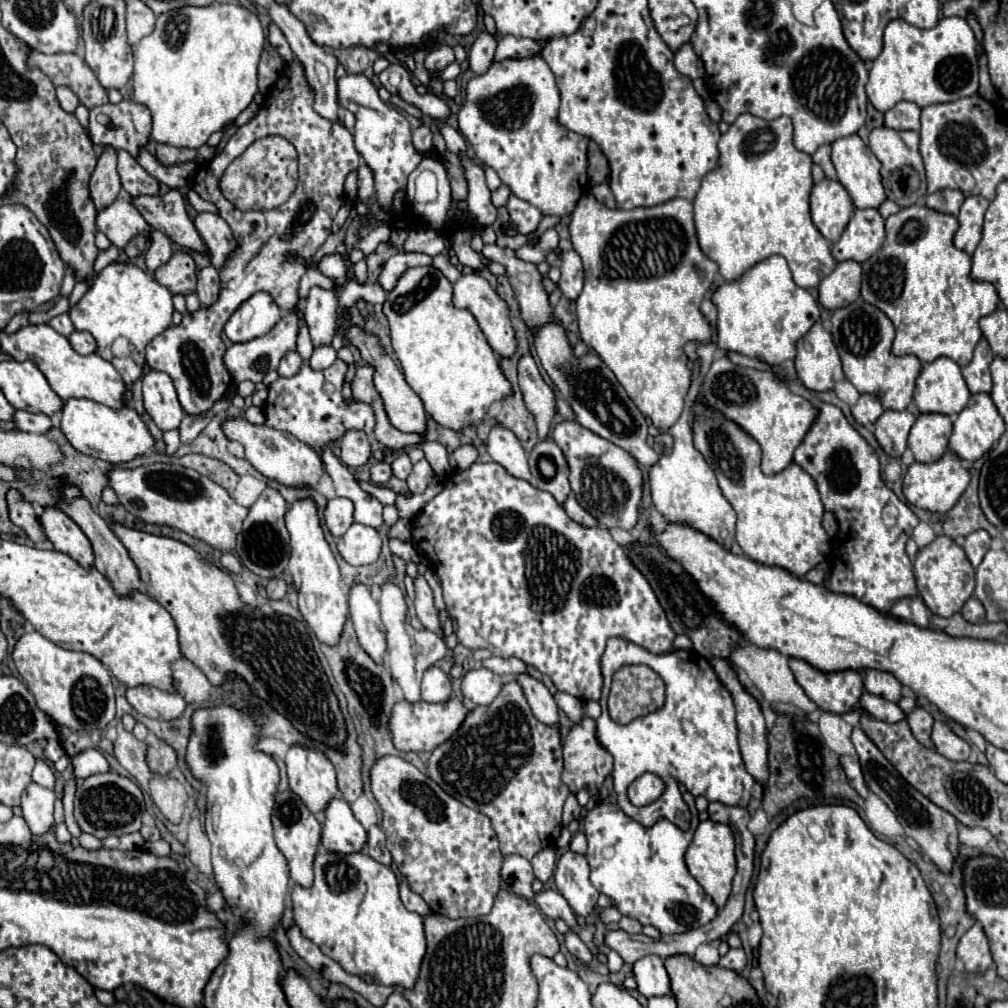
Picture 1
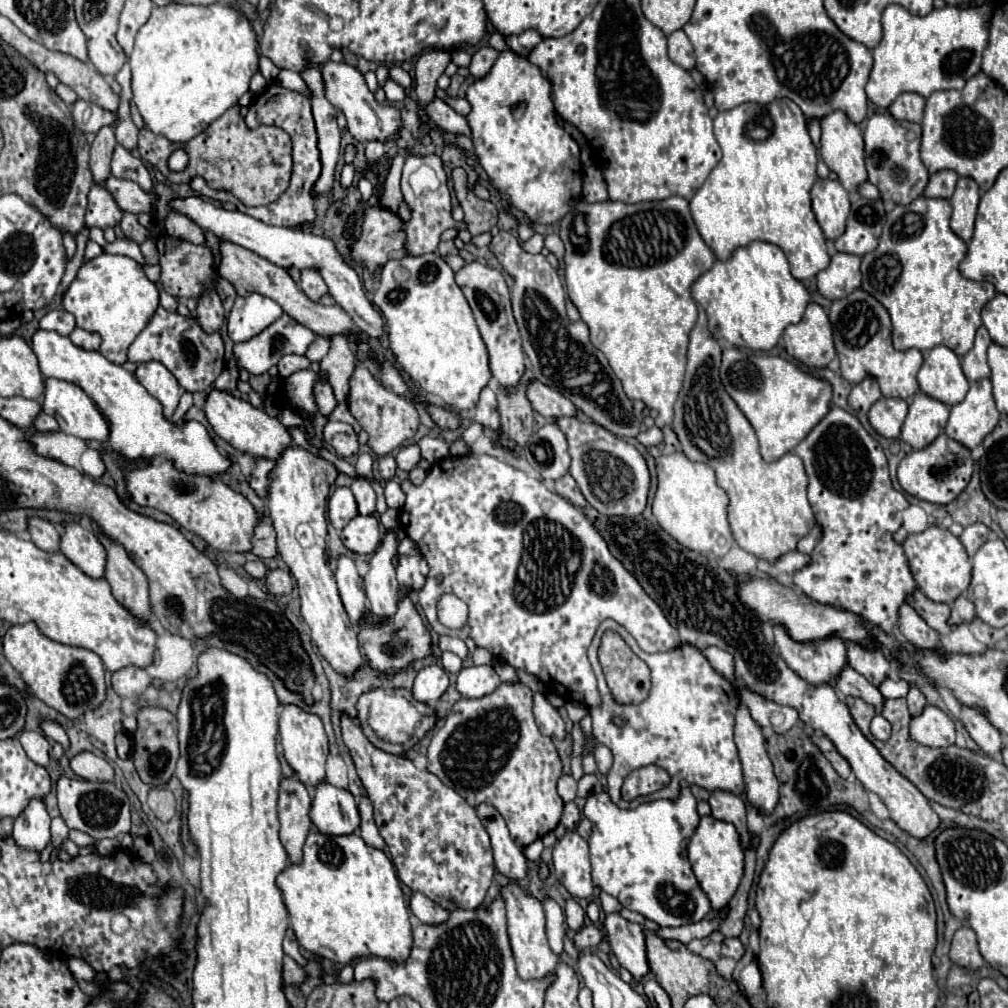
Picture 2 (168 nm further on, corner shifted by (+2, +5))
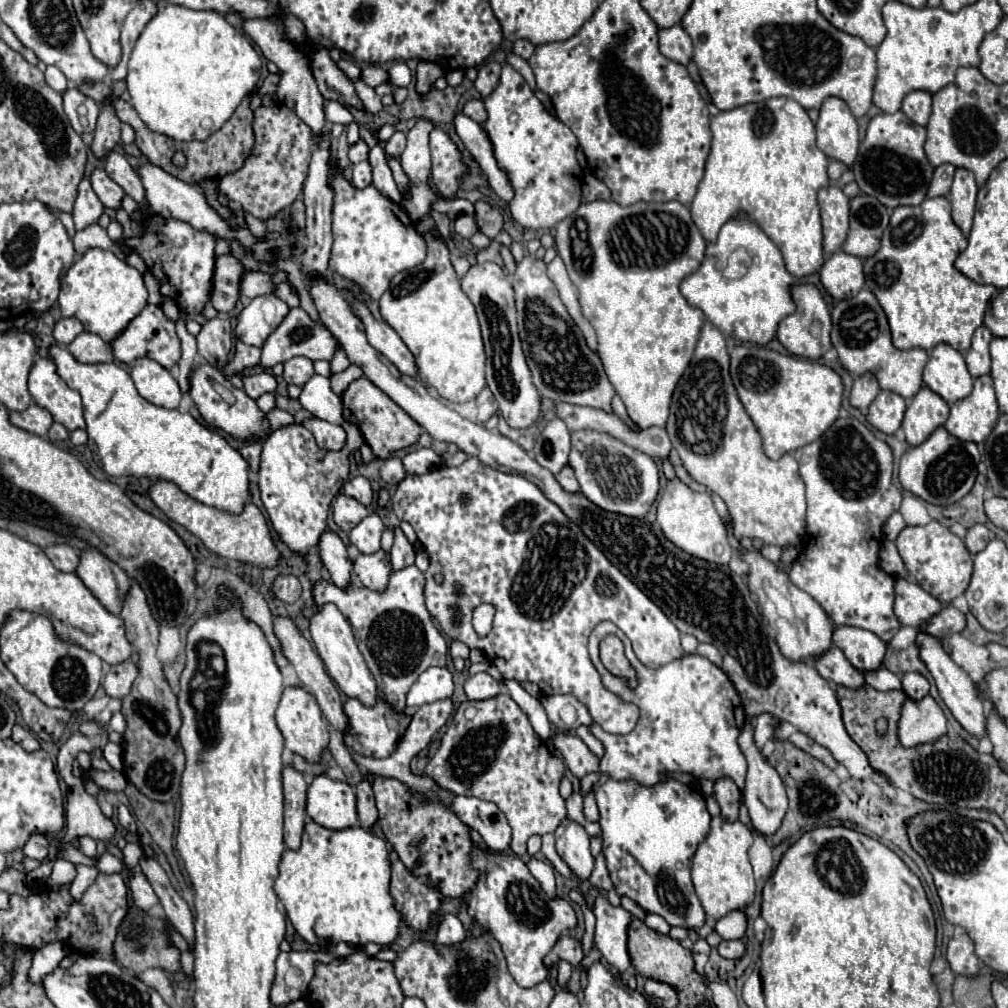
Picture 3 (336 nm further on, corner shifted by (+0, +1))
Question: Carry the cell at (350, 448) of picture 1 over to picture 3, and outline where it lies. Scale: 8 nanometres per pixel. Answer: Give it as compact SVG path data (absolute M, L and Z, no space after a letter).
M319 418L303 420L303 426L313 432L317 444L325 450L341 450L345 444L345 430L337 424L329 424Z

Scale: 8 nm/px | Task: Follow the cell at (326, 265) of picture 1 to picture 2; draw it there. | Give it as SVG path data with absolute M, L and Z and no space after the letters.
M179 198L179 200L173 200L171 206L185 214L187 218L191 218L197 226L201 226L203 230L209 230L213 232L217 238L223 238L223 240L231 240L247 250L253 250L255 254L259 254L261 258L267 258L269 262L281 266L281 268L291 268L291 266L297 266L299 270L305 270L305 266L317 266L317 270L321 270L321 278L325 280L327 288L329 288L329 294L335 298L335 302L351 314L353 322L369 336L373 338L381 338L383 334L383 318L379 314L379 310L375 306L371 306L371 302L365 298L365 292L363 292L363 284L357 276L357 272L343 260L343 256L339 254L335 242L331 238L325 238L325 236L317 236L317 234L311 234L311 232L305 232L305 230L297 230L297 228L281 228L281 226L269 226L269 224L263 224L243 212L237 212L237 210L223 210L223 208L217 208L209 202L203 202L201 198Z

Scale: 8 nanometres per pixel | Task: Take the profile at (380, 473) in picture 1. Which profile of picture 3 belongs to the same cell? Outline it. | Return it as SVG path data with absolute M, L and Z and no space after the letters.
M387 458L379 470L379 476L385 484L399 484L407 476L401 458Z

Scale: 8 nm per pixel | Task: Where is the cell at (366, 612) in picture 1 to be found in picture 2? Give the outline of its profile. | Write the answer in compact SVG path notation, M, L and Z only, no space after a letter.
M341 556L337 560L335 580L339 586L339 594L343 600L343 606L351 618L353 624L361 624L361 618L367 616L367 598L363 588L363 578L357 574L355 562L347 556Z

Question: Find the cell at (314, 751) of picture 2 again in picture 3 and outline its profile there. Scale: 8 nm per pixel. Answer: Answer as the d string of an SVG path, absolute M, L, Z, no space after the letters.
M287 686L283 690L281 702L277 706L275 720L277 720L277 726L283 734L283 738L285 738L285 748L303 756L307 762L317 762L319 760L321 752L327 748L329 730L327 730L327 718L319 710L319 704L317 704L317 700L311 692L303 690L301 686Z

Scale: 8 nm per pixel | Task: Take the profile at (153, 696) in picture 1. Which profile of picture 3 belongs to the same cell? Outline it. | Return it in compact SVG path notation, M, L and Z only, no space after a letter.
M125 660L125 662L119 662L119 664L113 664L103 680L103 688L105 688L105 694L111 696L111 698L123 698L129 694L131 690L131 684L133 680L137 678L139 670L137 670L137 664L131 662L131 660Z

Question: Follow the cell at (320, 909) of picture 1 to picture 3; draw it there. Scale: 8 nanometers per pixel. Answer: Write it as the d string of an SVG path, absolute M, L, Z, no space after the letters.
M313 820L305 822L303 840L299 850L285 850L279 862L279 876L275 880L275 894L285 906L287 916L291 918L293 928L305 938L309 944L319 946L321 942L349 942L349 944L367 944L377 942L383 946L391 946L399 934L401 914L393 906L393 898L389 896L389 850L387 842L375 836L371 830L361 826L351 826L343 830L329 830L319 826Z

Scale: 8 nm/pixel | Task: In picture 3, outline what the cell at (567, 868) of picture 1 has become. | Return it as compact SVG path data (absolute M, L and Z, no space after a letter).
M565 818L555 830L555 846L579 880L587 880L591 876L595 858L589 850L589 834L581 824Z

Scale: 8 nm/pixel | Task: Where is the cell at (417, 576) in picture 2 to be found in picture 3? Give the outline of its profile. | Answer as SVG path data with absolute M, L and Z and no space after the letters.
M399 526L393 528L393 532L395 532L395 542L389 552L391 566L393 566L393 570L401 570L415 562L415 546L407 540L407 536L403 534L403 530Z

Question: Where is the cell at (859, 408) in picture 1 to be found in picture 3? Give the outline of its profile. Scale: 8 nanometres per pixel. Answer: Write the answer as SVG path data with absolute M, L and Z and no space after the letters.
M861 374L855 378L853 382L853 390L851 390L851 406L859 408L861 412L865 412L869 408L869 404L875 400L875 396L879 394L879 384L877 378L873 374Z

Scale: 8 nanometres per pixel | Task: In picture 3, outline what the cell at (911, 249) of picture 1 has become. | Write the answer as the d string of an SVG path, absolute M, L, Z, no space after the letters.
M945 196L939 198L925 198L919 206L897 206L891 214L891 222L881 238L881 248L871 258L863 260L865 266L865 286L875 294L881 308L887 314L893 344L899 350L909 348L923 348L931 350L937 344L945 342L951 344L959 352L967 352L971 346L971 336L975 328L983 324L985 310L989 306L989 300L997 294L995 286L977 284L965 274L961 274L953 262L955 258L967 248L967 238L963 232L955 226L951 218L951 204Z

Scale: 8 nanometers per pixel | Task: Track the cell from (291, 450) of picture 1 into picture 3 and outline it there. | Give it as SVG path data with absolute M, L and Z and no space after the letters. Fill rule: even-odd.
M199 364L199 366L193 370L193 374L191 374L191 378L189 378L189 396L191 396L191 400L195 402L199 414L203 416L203 420L205 420L209 426L219 428L219 430L231 434L231 436L237 438L237 440L251 438L251 436L255 436L255 438L261 440L261 438L265 438L265 436L269 434L267 418L265 418L265 414L257 408L255 400L249 398L249 396L245 394L245 390L233 388L233 384L223 376L223 372L217 370L215 366L211 366L211 364ZM217 384L219 384L219 386L225 386L225 388L235 396L235 402L233 402L233 404L227 404L227 402L221 398L221 394L217 392Z

